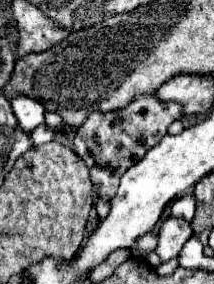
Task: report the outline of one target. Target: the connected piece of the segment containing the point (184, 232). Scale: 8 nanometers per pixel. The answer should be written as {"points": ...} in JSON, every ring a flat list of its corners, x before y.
{"points":[[169,217,157,233,155,253,159,255,161,263,167,263,167,261,175,259,179,255,179,251,183,249,183,245,191,239,191,235,193,235,191,225,185,219]]}

